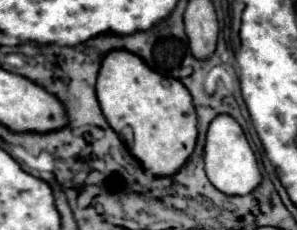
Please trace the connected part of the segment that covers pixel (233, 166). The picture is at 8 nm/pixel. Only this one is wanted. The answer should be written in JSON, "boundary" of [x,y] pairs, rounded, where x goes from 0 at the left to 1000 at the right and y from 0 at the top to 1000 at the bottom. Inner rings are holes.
{"boundary":[[[734,500],[707,535],[694,578],[694,630],[687,630],[687,709],[694,709],[694,761],[707,796],[761,848],[828,848],[855,830],[882,778],[862,683],[822,596],[822,570],[781,500]]]}

